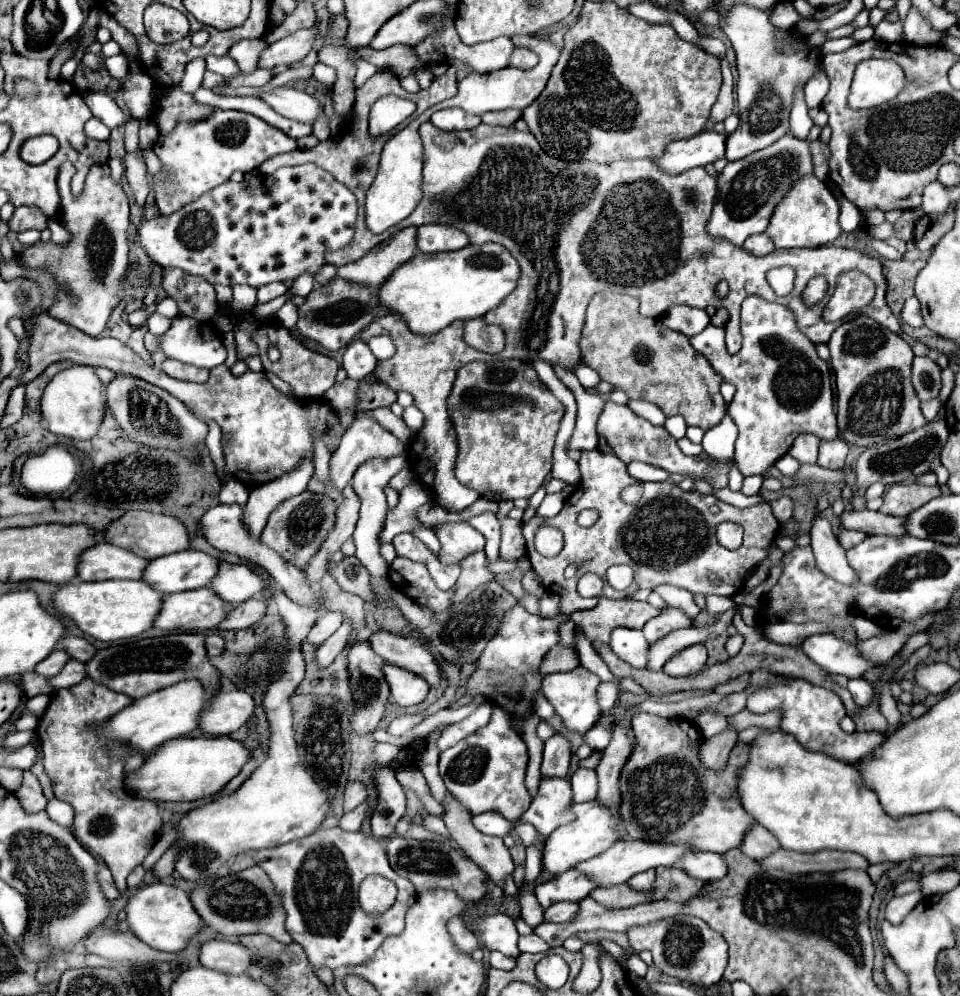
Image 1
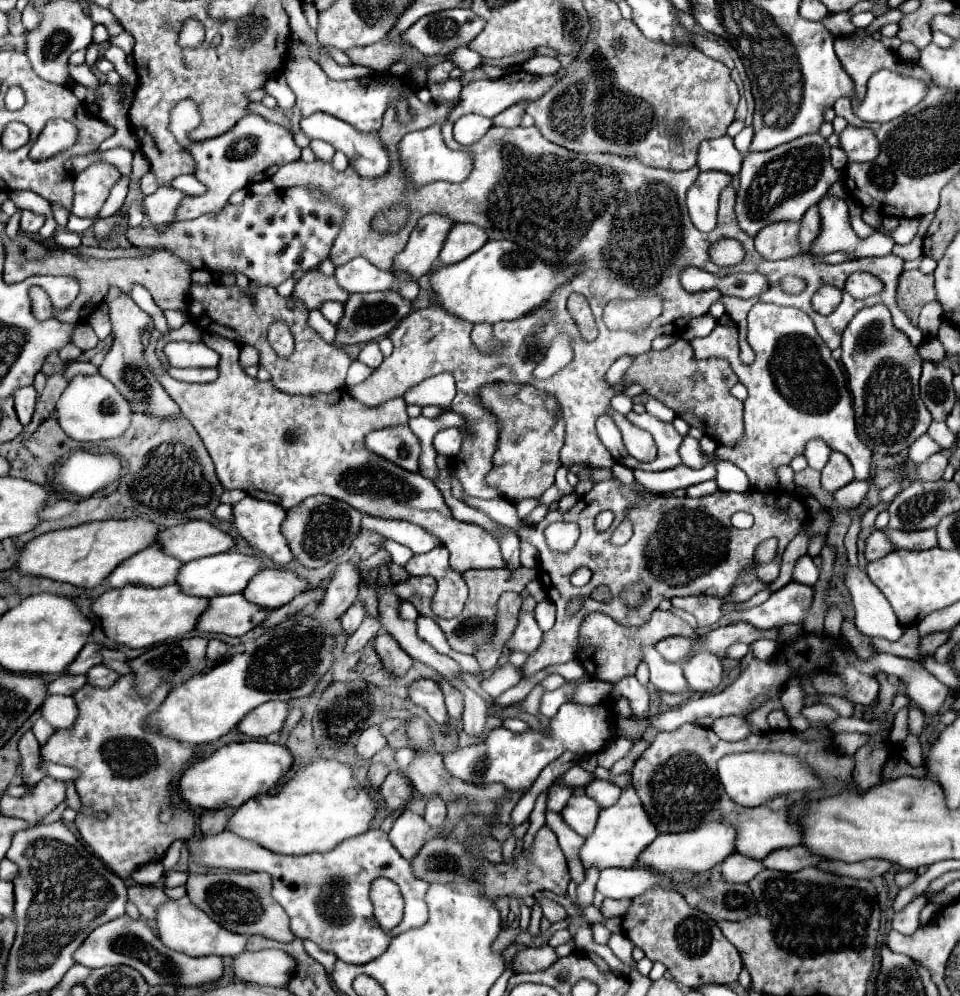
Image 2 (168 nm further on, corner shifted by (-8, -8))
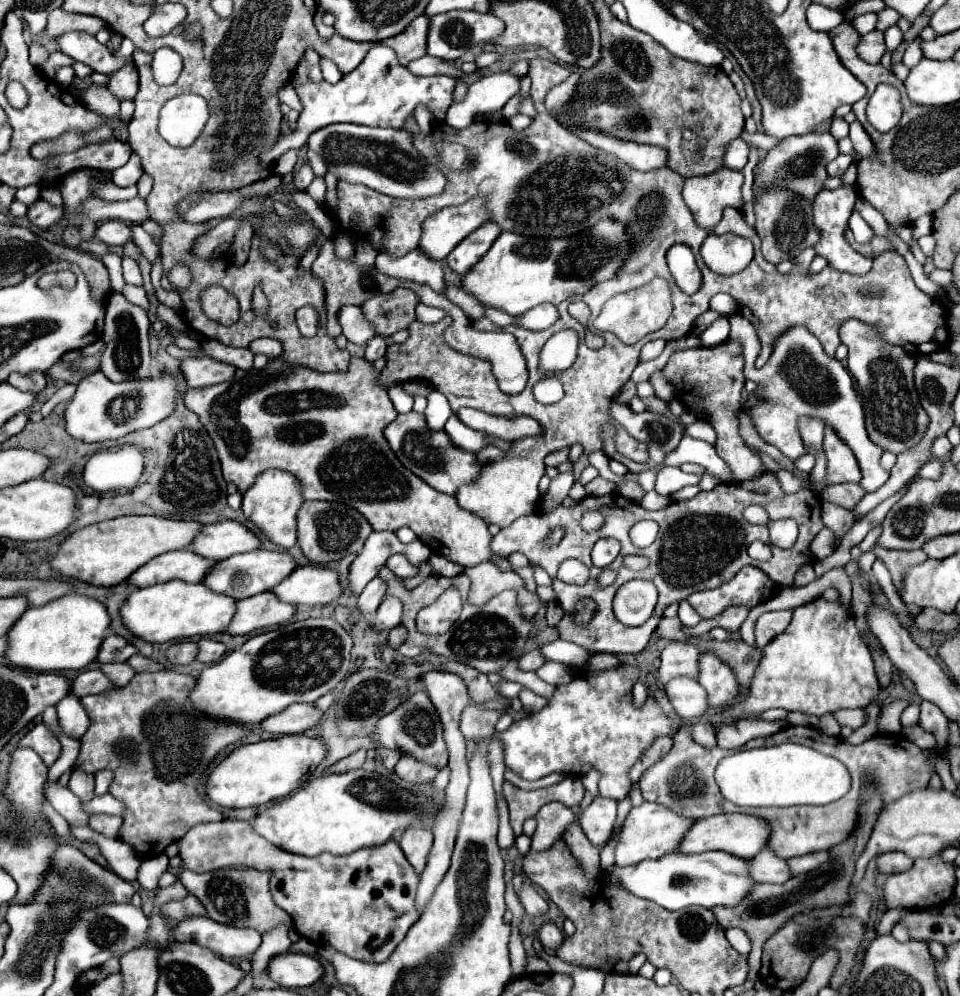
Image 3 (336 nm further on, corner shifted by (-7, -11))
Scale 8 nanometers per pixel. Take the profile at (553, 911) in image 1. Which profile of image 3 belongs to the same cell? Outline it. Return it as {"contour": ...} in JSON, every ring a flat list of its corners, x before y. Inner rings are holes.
{"contour":[[525,882,521,892,519,892,519,902,525,908,527,916,541,916,549,910,547,902,539,896,539,892,531,886,531,882]]}

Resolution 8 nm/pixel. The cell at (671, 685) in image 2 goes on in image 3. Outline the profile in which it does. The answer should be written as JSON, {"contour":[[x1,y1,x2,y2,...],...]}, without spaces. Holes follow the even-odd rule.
{"contour":[[675,678,671,680,671,684,667,684,665,692,679,718,687,722,695,722,695,718,701,720,709,710,707,692,703,690,703,686,697,684,697,680]]}

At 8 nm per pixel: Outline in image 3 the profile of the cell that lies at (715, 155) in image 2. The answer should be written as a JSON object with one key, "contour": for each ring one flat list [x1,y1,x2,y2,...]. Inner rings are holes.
{"contour":[[741,138,733,140,729,146,727,146,727,152,723,156,723,162,727,168,731,170,743,170,745,164,749,160,749,144]]}

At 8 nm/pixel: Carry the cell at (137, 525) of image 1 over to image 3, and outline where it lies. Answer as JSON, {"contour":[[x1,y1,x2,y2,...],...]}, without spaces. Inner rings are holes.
{"contour":[[223,520,203,526,199,536,193,540,191,550,211,560,225,560,233,554,251,552,261,548,261,540,235,520]]}

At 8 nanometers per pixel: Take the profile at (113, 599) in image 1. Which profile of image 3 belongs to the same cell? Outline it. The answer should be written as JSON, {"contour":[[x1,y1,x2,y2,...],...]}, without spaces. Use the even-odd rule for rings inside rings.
{"contour":[[171,580,165,584,155,584,149,588,135,590,121,608,125,626,139,638,155,644,169,642,177,638,193,636,211,636,225,632,229,622,235,616,237,602,231,596,217,594,205,584,189,584,183,580]]}

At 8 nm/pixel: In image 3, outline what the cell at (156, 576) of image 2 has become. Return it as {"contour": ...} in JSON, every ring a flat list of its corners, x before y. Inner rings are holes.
{"contour":[[191,550,165,552,163,556,157,556,155,560,133,572,129,582,133,582,137,588,147,588,175,578,185,582,203,582,203,578,213,570,215,564,217,560,203,558]]}

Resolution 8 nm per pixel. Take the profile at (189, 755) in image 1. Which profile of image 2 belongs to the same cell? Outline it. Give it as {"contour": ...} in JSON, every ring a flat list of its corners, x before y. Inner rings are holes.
{"contour":[[244,741,230,743,216,749,210,757,194,761,178,781,178,793,190,807,214,809,214,807,240,807,250,797,272,789,278,779,292,765,292,755,284,745]]}

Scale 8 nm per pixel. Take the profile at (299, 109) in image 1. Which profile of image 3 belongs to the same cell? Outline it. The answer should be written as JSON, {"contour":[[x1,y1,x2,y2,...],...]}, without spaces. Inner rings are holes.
{"contour":[[331,124,327,128,321,128,319,132,313,132,307,148,327,162,327,170,333,172,337,180,363,184,393,198,429,198,441,194,447,186,445,174,435,164,429,164,427,158,423,158,421,164,421,154,413,146,413,134,407,130,373,128,361,124]]}

